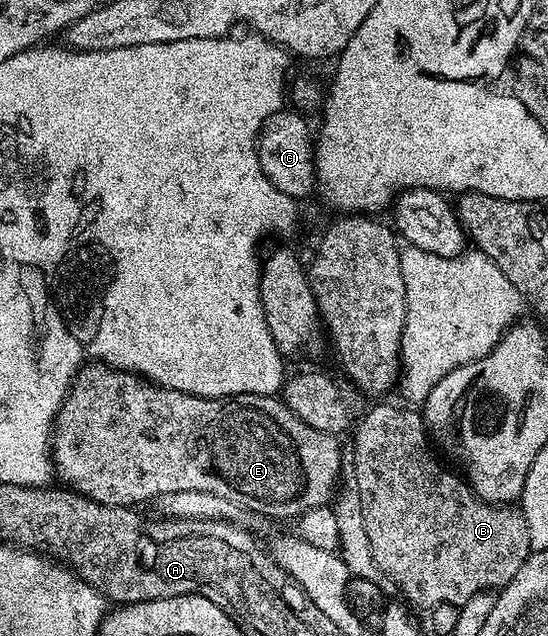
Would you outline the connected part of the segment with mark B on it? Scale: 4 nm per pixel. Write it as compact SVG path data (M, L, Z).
M378 404L375 408L367 407L363 411L356 427L354 436L354 476L352 482L360 494L360 506L364 510L364 530L368 534L368 546L372 546L372 558L376 562L379 573L387 576L408 599L414 604L419 604L423 610L429 610L437 604L461 605L472 598L472 594L487 590L501 590L512 578L516 578L516 570L524 566L524 562L532 551L529 542L529 530L525 522L525 514L521 507L509 504L489 504L482 500L470 489L470 485L457 471L449 472L436 457L430 453L431 441L428 439L425 423L417 411L410 406L397 408L394 404Z

